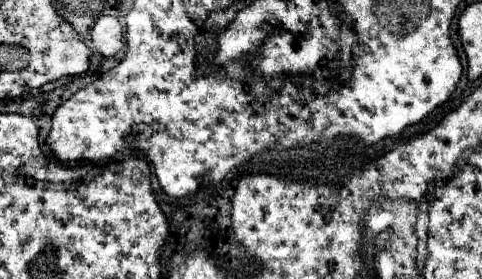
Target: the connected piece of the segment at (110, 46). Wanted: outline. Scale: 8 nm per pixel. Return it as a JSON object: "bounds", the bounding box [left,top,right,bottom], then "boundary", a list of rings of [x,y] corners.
{"bounds":[92,17,122,57],"boundary":[[[100,17],[92,27],[92,47],[104,57],[122,49],[122,25],[116,17]]]}

